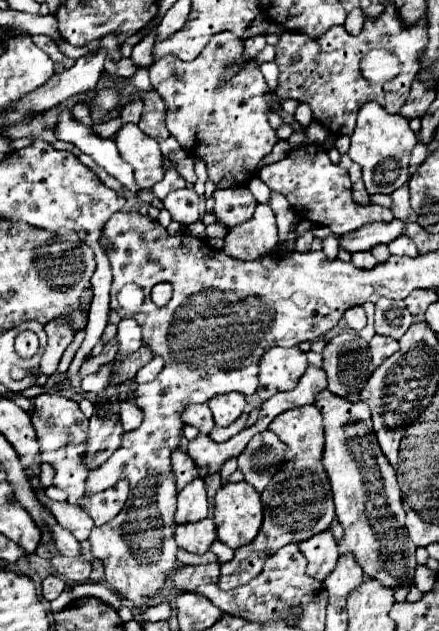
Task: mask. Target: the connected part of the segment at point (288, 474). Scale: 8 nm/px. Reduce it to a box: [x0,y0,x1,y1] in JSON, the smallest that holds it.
[218,406,336,590]

